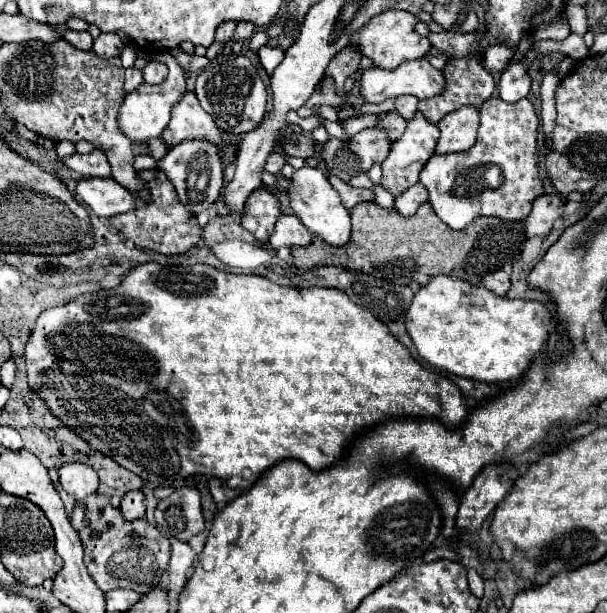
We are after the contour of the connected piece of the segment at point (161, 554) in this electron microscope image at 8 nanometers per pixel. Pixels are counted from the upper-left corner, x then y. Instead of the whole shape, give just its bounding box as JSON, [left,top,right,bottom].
[71,493,171,595]

